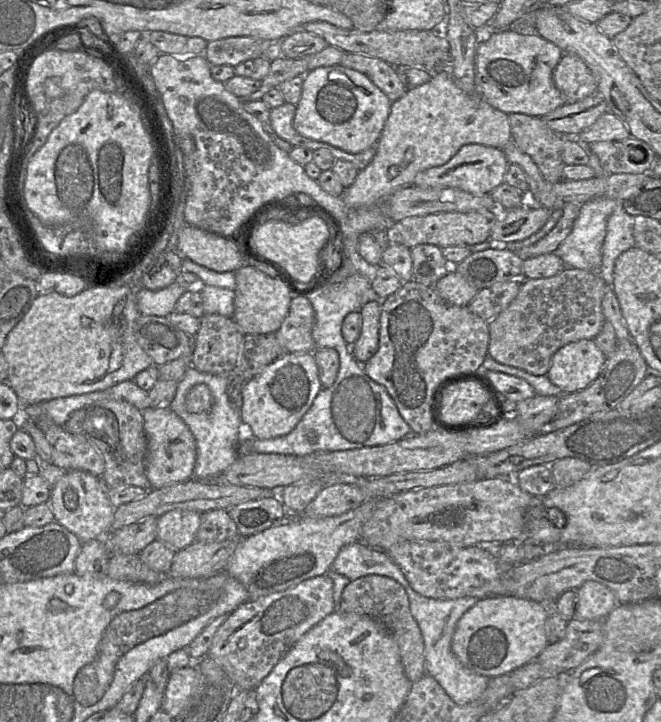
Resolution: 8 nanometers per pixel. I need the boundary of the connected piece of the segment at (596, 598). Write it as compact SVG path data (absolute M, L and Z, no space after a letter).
M586 581L576 590L574 619L604 619L619 601L614 592L596 581Z

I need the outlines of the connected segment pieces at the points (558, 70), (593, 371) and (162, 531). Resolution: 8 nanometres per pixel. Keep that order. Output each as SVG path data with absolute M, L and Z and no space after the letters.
M564 53L553 71L552 79L566 103L575 103L597 92L593 72L575 54Z
M594 339L570 342L553 355L548 379L563 393L574 393L586 388L600 374L605 355Z
M175 509L157 518L157 539L179 551L196 541L201 513Z

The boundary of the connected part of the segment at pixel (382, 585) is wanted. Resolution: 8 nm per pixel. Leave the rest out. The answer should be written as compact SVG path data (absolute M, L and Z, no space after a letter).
M368 575L351 581L342 592L338 611L367 615L381 624L397 643L404 673L412 683L426 674L423 637L410 612L408 596L397 581L381 575Z

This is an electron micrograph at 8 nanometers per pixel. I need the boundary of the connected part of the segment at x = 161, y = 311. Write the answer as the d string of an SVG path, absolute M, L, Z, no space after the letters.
M177 283L160 290L143 288L136 293L137 307L141 314L167 317L174 311L178 299L186 292L186 288Z

